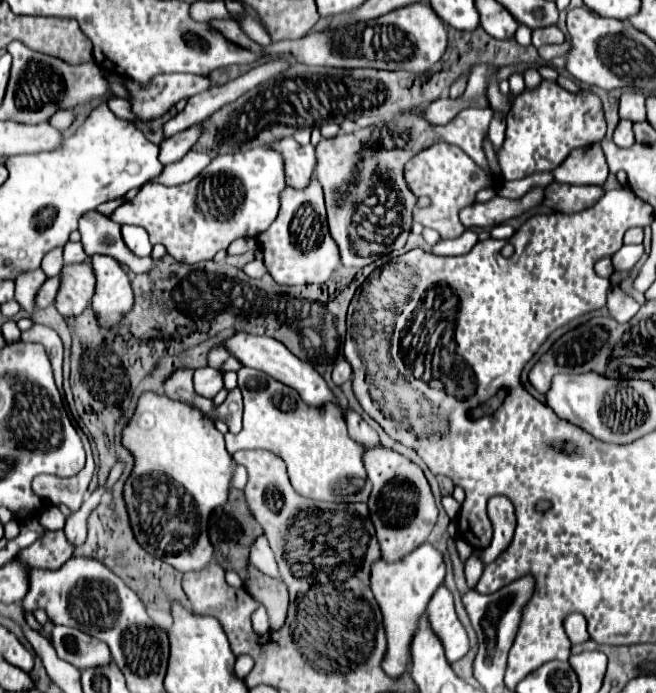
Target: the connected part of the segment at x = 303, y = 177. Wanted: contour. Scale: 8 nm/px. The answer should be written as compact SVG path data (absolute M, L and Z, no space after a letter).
M285 137L277 143L273 143L277 151L283 153L285 157L285 175L287 175L287 185L295 189L305 189L309 185L311 177L315 175L315 147L313 145L297 145L293 137Z

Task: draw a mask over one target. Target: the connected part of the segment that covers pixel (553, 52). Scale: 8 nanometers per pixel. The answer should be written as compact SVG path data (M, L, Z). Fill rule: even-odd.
M565 41L563 45L543 45L543 47L539 47L539 55L545 59L545 61L549 61L549 59L553 59L553 57L559 57L561 53L565 55L565 49L569 49L569 43Z

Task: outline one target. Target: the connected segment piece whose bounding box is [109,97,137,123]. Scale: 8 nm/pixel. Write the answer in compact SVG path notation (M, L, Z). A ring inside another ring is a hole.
M113 97L111 101L109 101L109 109L115 113L115 115L119 115L121 119L129 119L129 121L137 121L137 115L133 115L133 111L131 111L131 103L127 101L127 99L119 99L119 97Z

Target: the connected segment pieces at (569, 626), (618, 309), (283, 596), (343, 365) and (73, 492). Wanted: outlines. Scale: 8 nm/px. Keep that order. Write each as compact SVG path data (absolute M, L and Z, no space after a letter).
M571 613L567 615L565 619L565 631L571 639L571 643L583 643L589 639L589 633L587 633L587 621L581 613Z
M611 287L609 299L607 299L607 309L615 321L625 323L639 311L639 303L633 297L629 297L627 293L623 293L619 287Z
M251 565L249 579L245 581L245 589L265 605L271 629L273 631L281 629L281 625L285 625L287 607L289 607L287 585L281 579L273 579L273 577L263 575L259 569L255 569Z
M339 361L333 369L333 383L343 385L349 379L351 379L351 365L347 361Z
M81 433L81 437L87 449L87 463L83 471L67 479L61 479L55 475L37 475L33 479L33 491L41 499L49 499L51 503L63 503L67 507L79 507L83 503L87 487L95 475L95 463L93 463L93 451L91 451L87 435Z

